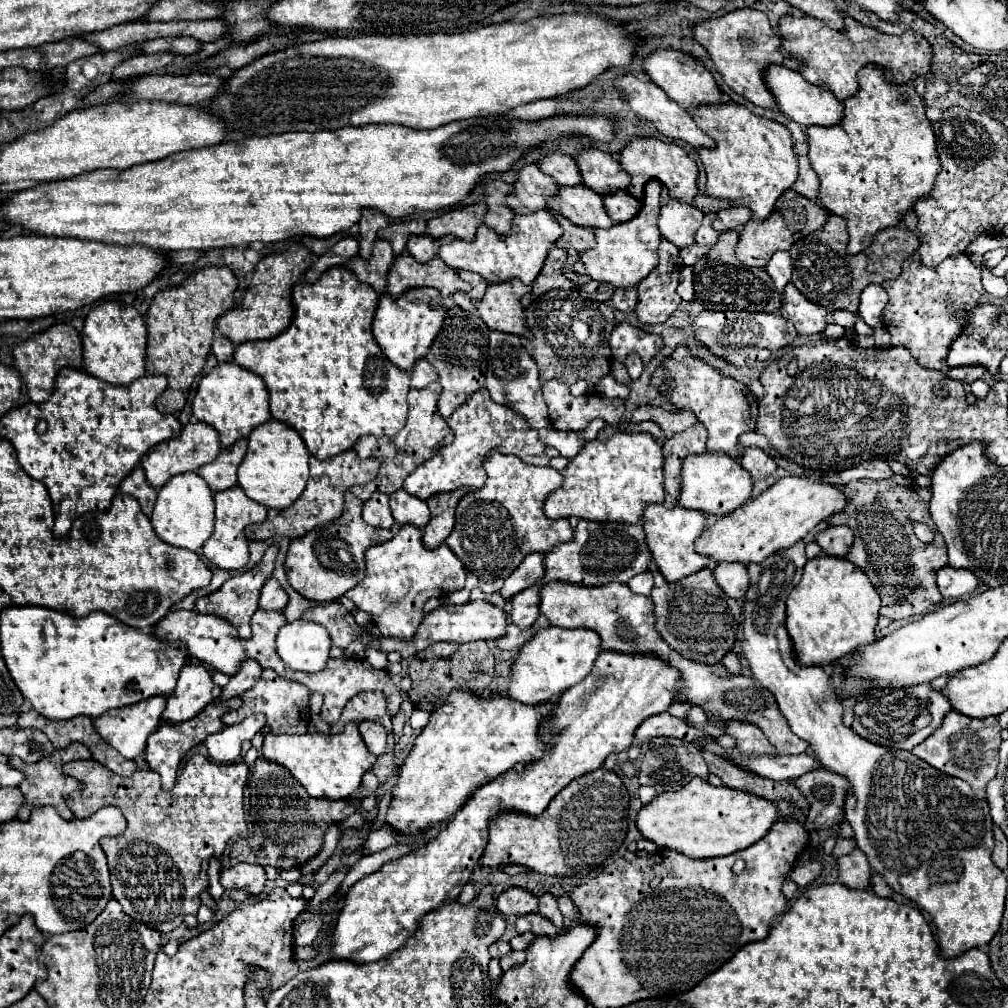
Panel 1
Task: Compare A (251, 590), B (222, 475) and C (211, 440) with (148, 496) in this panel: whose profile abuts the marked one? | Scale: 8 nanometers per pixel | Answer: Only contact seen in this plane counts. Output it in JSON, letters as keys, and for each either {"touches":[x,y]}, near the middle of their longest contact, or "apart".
{"A":"apart","B":"apart","C":{"touches":[147,478]}}

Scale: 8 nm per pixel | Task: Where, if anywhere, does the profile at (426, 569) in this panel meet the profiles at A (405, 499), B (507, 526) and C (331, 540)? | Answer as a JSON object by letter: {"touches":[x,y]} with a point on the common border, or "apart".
{"A":{"touches":[410,524]},"B":{"touches":[456,556]},"C":{"touches":[364,561]}}

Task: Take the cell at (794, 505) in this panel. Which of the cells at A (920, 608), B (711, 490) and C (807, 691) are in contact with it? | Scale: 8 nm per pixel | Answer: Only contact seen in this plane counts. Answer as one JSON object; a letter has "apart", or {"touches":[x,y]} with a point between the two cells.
{"A":{"touches":[843,508]},"B":{"touches":[736,507]},"C":{"touches":[773,553]}}

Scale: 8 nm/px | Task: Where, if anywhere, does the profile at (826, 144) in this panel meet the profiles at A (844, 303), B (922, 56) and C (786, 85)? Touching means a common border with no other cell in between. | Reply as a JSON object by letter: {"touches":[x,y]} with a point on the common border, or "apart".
{"A":{"touches":[848,233]},"B":{"touches":[881,67]},"C":{"touches":[829,125]}}

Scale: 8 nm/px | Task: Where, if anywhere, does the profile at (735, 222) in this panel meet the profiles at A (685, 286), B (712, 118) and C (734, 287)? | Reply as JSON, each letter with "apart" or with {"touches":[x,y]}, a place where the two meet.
{"A":"apart","B":{"touches":[747,207]},"C":{"touches":[728,229]}}

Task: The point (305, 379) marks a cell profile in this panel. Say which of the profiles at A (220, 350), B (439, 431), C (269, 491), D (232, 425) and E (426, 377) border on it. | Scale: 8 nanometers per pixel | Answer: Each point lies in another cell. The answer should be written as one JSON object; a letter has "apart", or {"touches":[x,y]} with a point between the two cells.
{"A":{"touches":[233,352]},"B":{"touches":[393,434]},"C":{"touches":[295,431]},"D":{"touches":[261,379]},"E":{"touches":[408,379]}}

